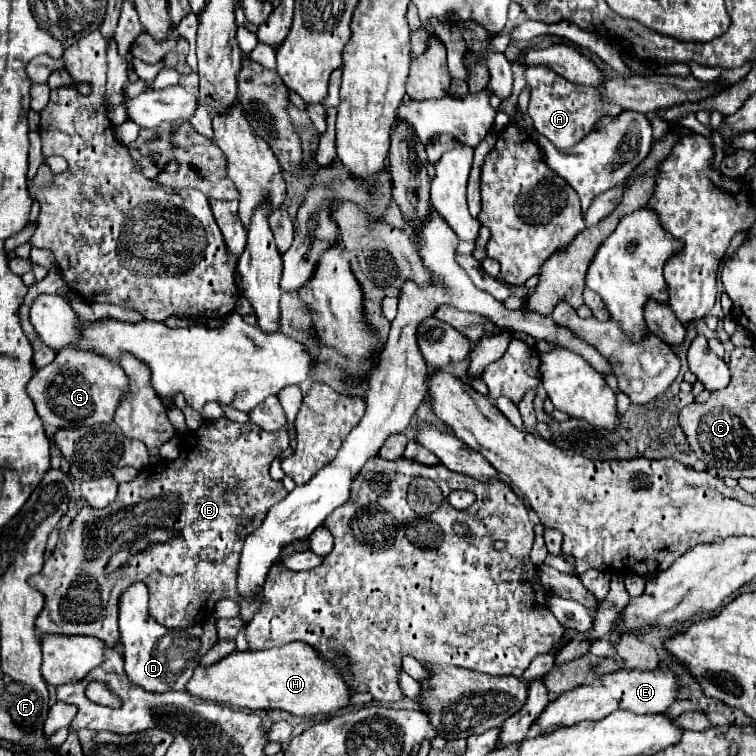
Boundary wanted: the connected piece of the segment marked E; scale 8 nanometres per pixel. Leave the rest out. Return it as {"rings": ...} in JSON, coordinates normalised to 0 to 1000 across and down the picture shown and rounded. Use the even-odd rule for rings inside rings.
{"rings":[[[813,886],[808,892],[800,892],[782,905],[763,907],[753,915],[745,915],[737,926],[726,929],[724,937],[716,942],[716,947],[708,952],[716,971],[721,971],[726,963],[750,963],[761,960],[766,955],[782,952],[798,952],[813,939],[832,939],[840,944],[872,944],[880,937],[890,931],[896,921],[896,905],[888,886],[864,886],[864,889],[848,889],[848,886]]]}

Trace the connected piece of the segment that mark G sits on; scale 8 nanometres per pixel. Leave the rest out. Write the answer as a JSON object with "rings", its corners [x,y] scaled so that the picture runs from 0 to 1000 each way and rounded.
{"rings":[[[78,463],[73,476],[49,489],[36,511],[41,529],[49,537],[54,556],[70,566],[99,566],[107,563],[112,553],[120,553],[126,561],[144,561],[152,553],[152,545],[171,516],[171,500],[163,487],[128,474],[128,468],[110,463]]]}

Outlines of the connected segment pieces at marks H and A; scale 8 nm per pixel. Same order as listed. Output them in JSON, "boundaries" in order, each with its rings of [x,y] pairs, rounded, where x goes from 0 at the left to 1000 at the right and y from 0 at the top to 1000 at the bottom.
{"boundaries":[[[[388,849],[377,852],[372,857],[356,857],[356,860],[327,860],[327,862],[306,862],[298,870],[292,870],[287,878],[279,881],[261,881],[253,899],[245,907],[245,915],[255,923],[287,929],[298,934],[319,934],[319,937],[369,937],[377,942],[385,942],[390,947],[417,947],[417,944],[443,944],[448,937],[459,934],[459,923],[464,921],[462,905],[454,899],[451,889],[459,884],[456,870],[446,870],[443,876],[425,876],[425,870],[417,865],[417,860],[403,849]]],[[[724,87],[697,90],[694,103],[697,111],[702,114],[702,135],[697,148],[705,159],[705,167],[739,198],[758,196],[763,188],[769,188],[798,153],[816,153],[824,148],[821,140],[811,140],[811,138],[800,140],[800,135],[790,135],[787,116],[769,116],[763,111],[755,111],[739,98],[729,95]]]]}

